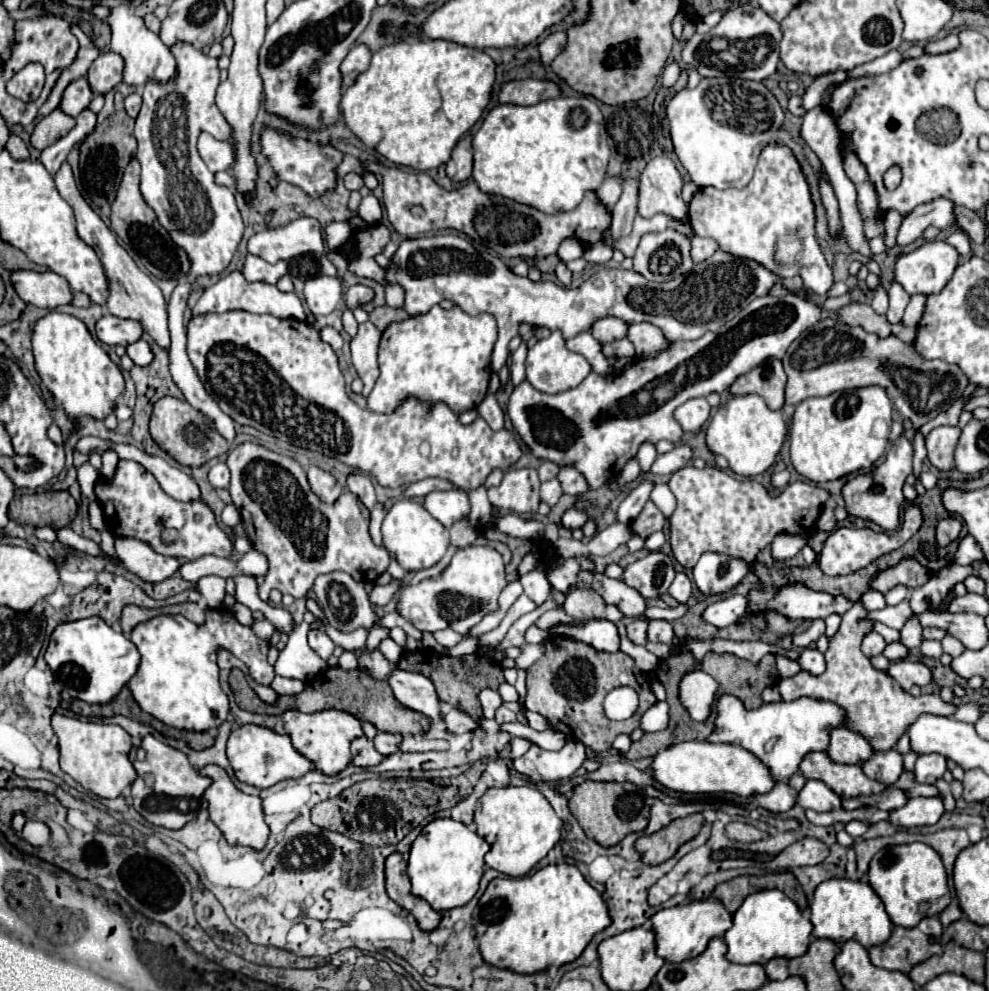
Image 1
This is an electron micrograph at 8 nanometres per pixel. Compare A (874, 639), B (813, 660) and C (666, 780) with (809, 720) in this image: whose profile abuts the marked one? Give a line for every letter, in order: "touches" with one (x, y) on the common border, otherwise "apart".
A: apart
B: apart
C: touches (748, 752)

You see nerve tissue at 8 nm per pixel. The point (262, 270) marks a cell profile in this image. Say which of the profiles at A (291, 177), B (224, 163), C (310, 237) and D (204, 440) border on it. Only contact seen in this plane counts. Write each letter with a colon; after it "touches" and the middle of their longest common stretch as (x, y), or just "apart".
A: apart
B: apart
C: touches (265, 260)
D: apart

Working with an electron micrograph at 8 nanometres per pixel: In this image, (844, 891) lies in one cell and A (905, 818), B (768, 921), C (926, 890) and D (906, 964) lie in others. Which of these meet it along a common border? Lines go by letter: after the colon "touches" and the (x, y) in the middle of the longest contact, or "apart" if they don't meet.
A: apart
B: touches (812, 925)
C: touches (881, 901)
D: touches (884, 941)

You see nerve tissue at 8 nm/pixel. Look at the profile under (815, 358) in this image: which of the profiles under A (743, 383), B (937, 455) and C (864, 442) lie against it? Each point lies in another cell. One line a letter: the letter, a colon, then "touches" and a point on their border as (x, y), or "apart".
A: touches (785, 384)
B: touches (925, 446)
C: touches (850, 389)

